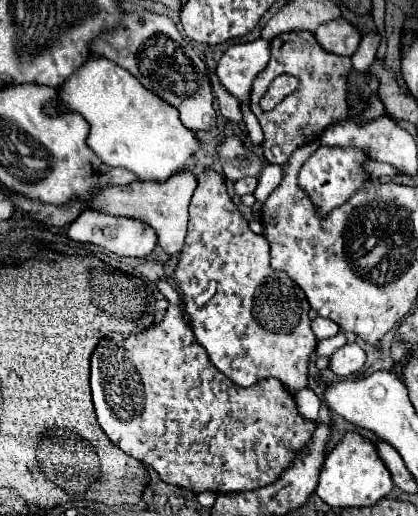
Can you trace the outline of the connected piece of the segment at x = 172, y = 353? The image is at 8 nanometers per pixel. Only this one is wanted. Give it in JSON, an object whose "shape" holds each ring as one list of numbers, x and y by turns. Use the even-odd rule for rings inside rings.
{"shape":[[168,282,157,283,159,291,168,299,169,307,164,315,164,319,158,325,148,327,142,333,134,333,134,335,122,335,122,333,110,333,106,337,100,339,100,343,96,345,94,353,92,353,92,367,90,367,90,385,92,385,92,399,94,399,94,407,96,407,96,415,98,415,98,423,104,429,104,433,128,455,132,455,134,459,138,459,144,465,154,467,162,481,172,483,172,485,180,485,192,493,200,493,200,491,214,491,214,493,236,493,236,491,250,491,250,489,258,489,264,485,274,483,292,463,294,457,312,441,314,429,316,429,316,421,304,419,298,413,294,395,284,387,282,381,278,379,263,379,250,387,238,387,232,381,226,381,228,377,224,377,208,359,208,353,204,351,204,347,198,345,192,327,184,321,180,309,176,304,179,301,177,290]]}

